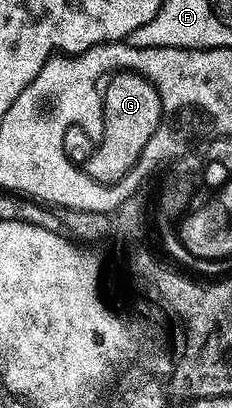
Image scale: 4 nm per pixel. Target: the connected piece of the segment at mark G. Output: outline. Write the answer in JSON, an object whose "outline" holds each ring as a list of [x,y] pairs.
{"outline":[[[117,71],[103,87],[100,139],[96,150],[84,163],[86,174],[98,183],[110,185],[127,177],[145,153],[145,148],[162,124],[164,107],[155,88],[142,74]]]}

